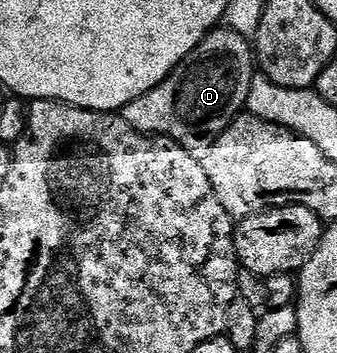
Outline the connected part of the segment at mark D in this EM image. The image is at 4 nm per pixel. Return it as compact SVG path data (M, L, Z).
M216 28L193 48L177 64L177 68L161 84L157 84L147 94L137 96L129 104L122 108L122 116L125 124L129 124L139 134L158 136L160 138L172 138L185 152L189 152L195 158L202 159L204 154L213 148L213 144L223 135L225 128L237 117L244 113L247 97L249 96L249 84L257 73L257 59L252 43L242 38L237 32L226 28Z

